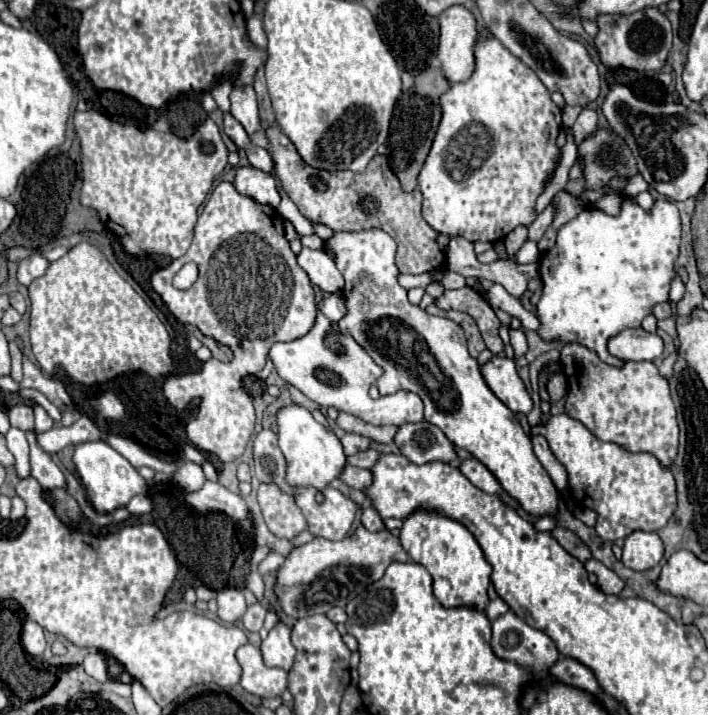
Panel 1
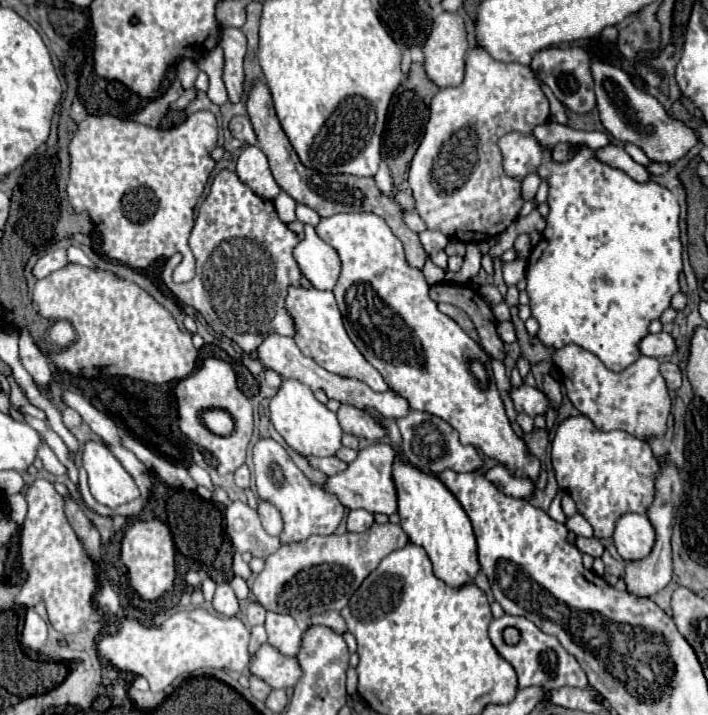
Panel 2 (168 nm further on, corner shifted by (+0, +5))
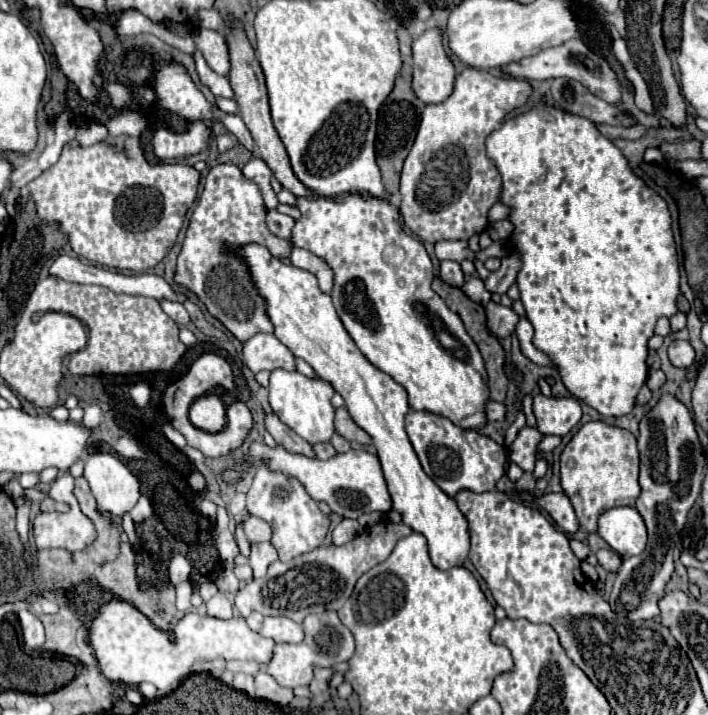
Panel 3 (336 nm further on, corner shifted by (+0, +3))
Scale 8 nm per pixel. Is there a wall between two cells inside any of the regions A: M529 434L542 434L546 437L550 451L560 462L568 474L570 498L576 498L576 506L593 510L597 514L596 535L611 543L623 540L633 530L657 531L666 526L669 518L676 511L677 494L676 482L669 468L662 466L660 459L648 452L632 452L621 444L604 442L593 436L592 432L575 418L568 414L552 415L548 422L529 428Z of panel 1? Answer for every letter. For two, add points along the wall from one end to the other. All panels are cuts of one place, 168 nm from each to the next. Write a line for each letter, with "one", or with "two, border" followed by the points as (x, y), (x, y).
A: one

